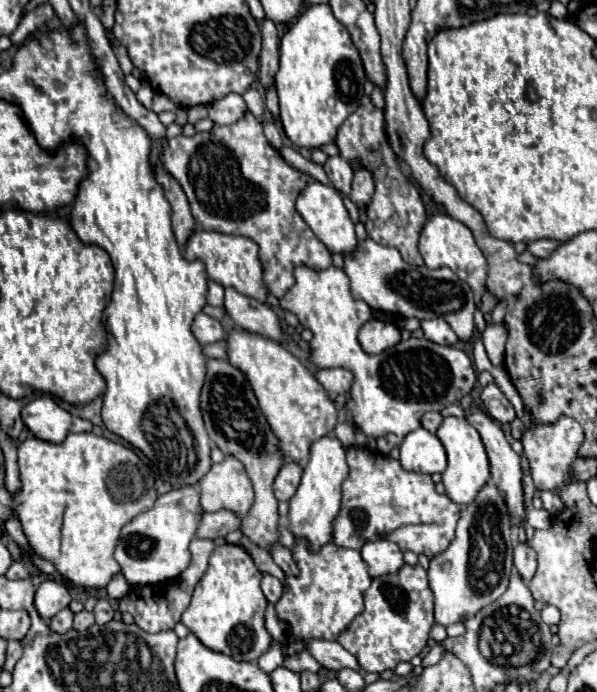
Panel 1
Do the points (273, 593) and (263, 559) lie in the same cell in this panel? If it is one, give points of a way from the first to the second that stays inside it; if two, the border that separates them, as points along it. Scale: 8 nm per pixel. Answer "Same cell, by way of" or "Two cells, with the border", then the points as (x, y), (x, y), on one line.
Two cells, with the border (263, 574), (273, 575), (274, 577), (277, 577), (283, 583), (283, 586), (286, 587)

